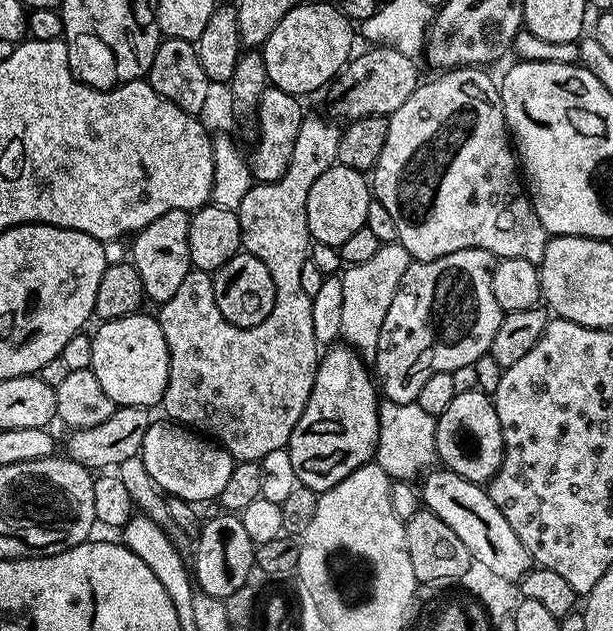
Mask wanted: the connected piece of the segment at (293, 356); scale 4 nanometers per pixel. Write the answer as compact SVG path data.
M307 114L300 125L300 133L296 133L296 149L292 149L292 161L288 161L288 169L284 169L284 177L280 177L271 183L255 182L248 189L248 193L244 193L244 201L240 201L238 206L238 220L240 221L244 251L248 254L254 254L266 264L268 272L272 273L273 284L276 285L276 301L272 313L254 328L236 328L229 324L218 310L212 309L207 288L205 286L202 288L201 281L194 279L198 277L186 278L180 284L180 289L176 289L176 294L169 301L161 304L156 311L160 329L164 329L164 341L168 345L168 357L170 358L170 380L160 404L161 410L166 410L165 418L217 441L235 461L259 462L267 457L268 453L285 448L292 437L292 429L296 429L296 421L300 421L300 413L304 413L304 409L308 405L308 397L312 393L312 385L316 381L316 369L320 362L320 346L312 325L313 301L308 293L304 293L303 286L300 285L300 273L303 272L303 265L308 260L312 242L308 229L308 193L312 189L312 185L316 185L316 177L320 177L320 173L324 173L328 168L338 163L338 150L340 149L342 132L337 122L331 121L329 118L326 119L321 119L318 115Z

